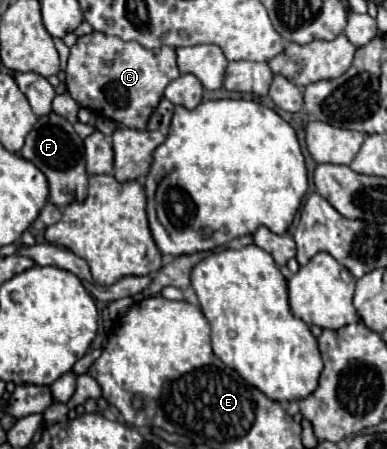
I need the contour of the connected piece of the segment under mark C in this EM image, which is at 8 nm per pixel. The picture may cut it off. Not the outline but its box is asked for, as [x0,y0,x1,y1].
[67,31,179,131]

